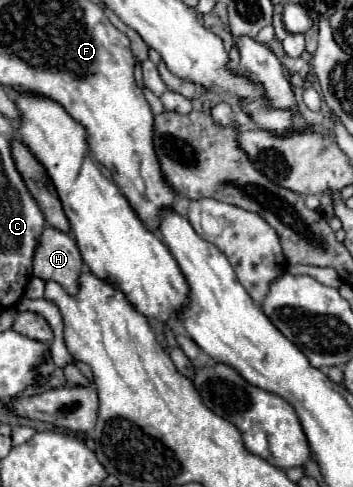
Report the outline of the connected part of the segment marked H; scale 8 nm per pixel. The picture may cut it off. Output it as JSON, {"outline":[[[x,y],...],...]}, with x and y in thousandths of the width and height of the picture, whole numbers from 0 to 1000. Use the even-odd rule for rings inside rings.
{"outline":[[[127,468],[99,513],[93,563],[127,579],[150,575],[173,583],[195,608],[212,608],[224,600],[229,559],[235,534],[207,485],[156,468]]]}

